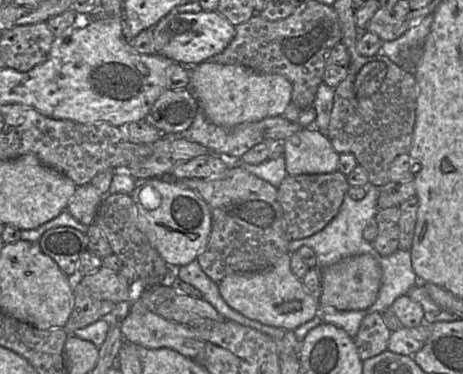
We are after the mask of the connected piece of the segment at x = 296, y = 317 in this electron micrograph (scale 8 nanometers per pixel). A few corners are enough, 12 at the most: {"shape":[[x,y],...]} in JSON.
{"shape":[[290,269],[233,273],[219,283],[250,320],[294,331],[319,313]]}

